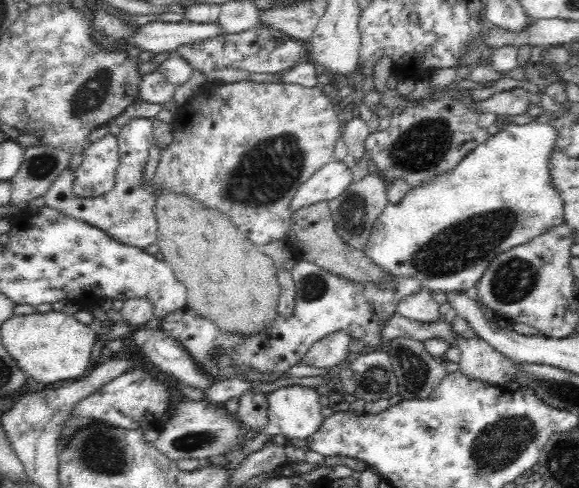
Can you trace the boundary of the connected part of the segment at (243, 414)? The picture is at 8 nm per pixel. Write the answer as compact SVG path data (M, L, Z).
M254 388L246 390L239 397L238 408L235 413L237 417L245 424L248 424L255 433L259 433L269 421L267 418L265 393L254 390Z

